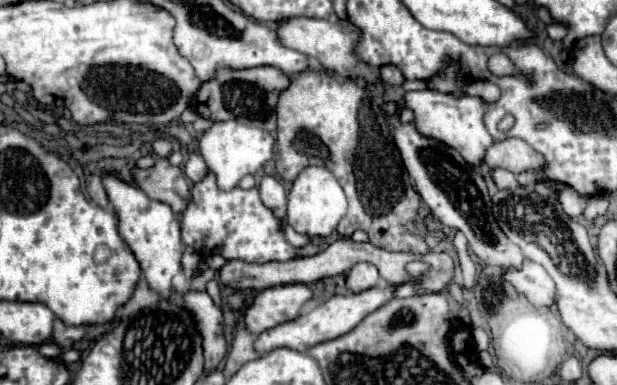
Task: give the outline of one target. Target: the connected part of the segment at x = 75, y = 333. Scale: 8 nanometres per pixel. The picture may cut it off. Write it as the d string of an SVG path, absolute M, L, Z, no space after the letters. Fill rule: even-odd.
M54 319L54 331L52 341L64 349L72 347L76 341L80 341L86 335L86 327L68 327L60 319Z

